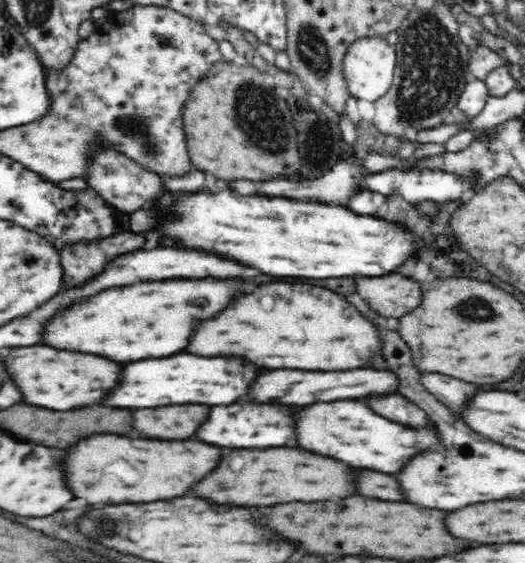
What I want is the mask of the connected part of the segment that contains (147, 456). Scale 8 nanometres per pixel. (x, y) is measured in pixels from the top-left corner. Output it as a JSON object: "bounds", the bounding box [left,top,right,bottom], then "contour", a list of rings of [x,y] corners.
{"bounds":[66,436,220,504],"contour":[[[92,436],[88,440],[78,442],[68,458],[66,458],[66,482],[74,496],[84,498],[88,504],[106,502],[106,504],[126,504],[126,502],[152,502],[160,500],[160,496],[184,496],[184,488],[196,480],[196,476],[204,476],[208,468],[212,468],[212,460],[220,456],[220,448],[210,444],[200,444],[196,440],[132,440],[124,436]]]}

